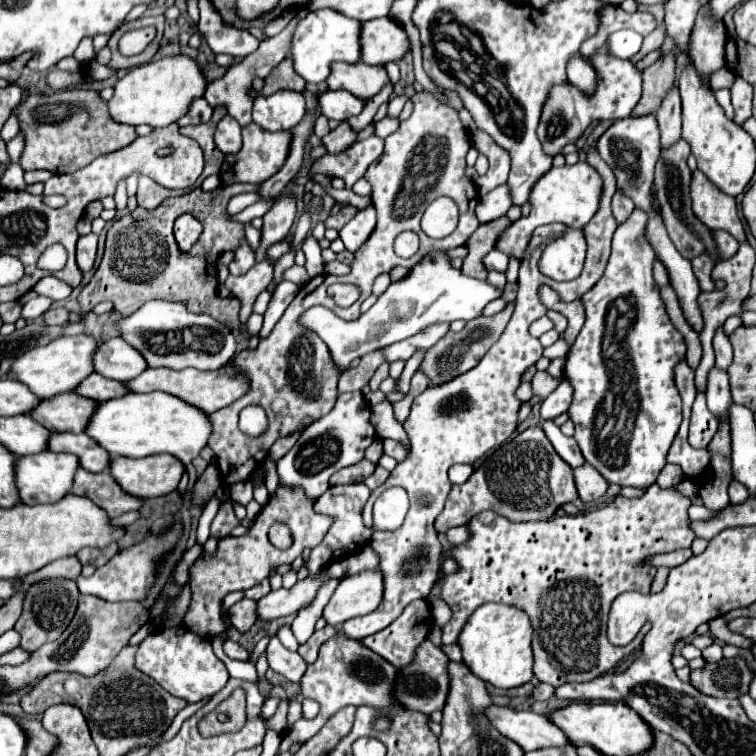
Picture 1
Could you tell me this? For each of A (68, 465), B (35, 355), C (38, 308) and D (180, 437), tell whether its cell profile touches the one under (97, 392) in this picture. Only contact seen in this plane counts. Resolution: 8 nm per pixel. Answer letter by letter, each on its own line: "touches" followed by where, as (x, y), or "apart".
A: apart
B: touches (83, 380)
C: apart
D: touches (115, 398)

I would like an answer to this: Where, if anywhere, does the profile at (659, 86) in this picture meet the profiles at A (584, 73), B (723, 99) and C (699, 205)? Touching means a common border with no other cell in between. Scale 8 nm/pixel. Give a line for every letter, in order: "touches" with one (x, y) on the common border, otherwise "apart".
A: apart
B: apart
C: apart

